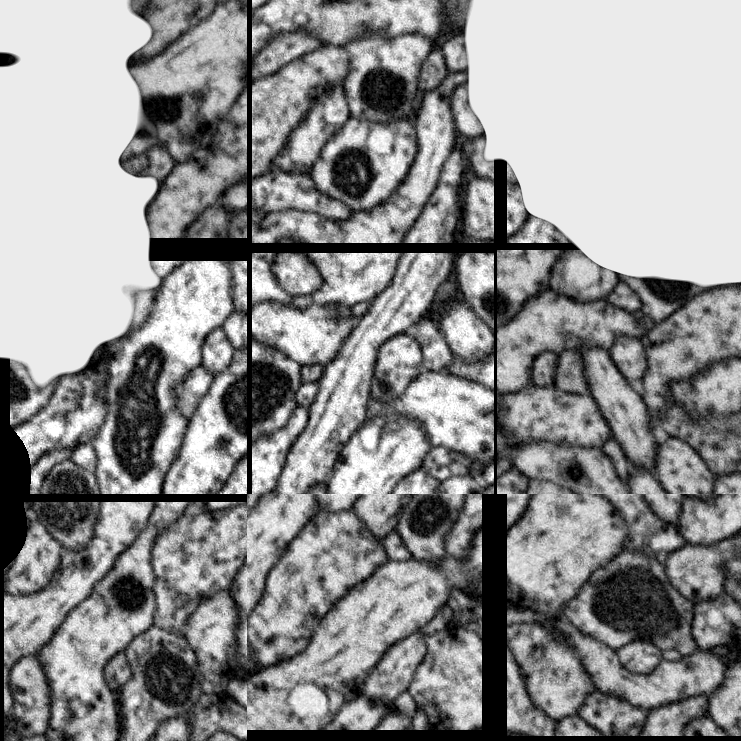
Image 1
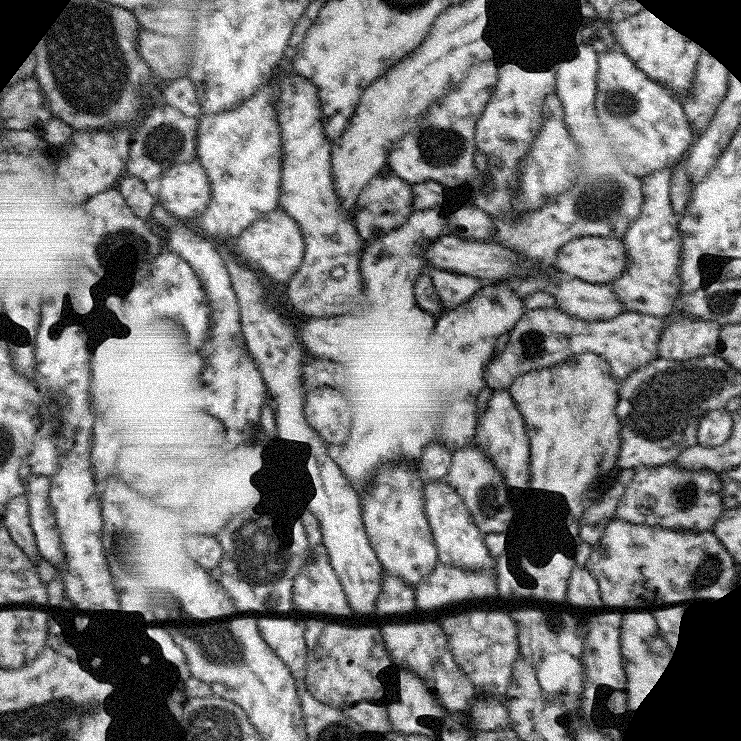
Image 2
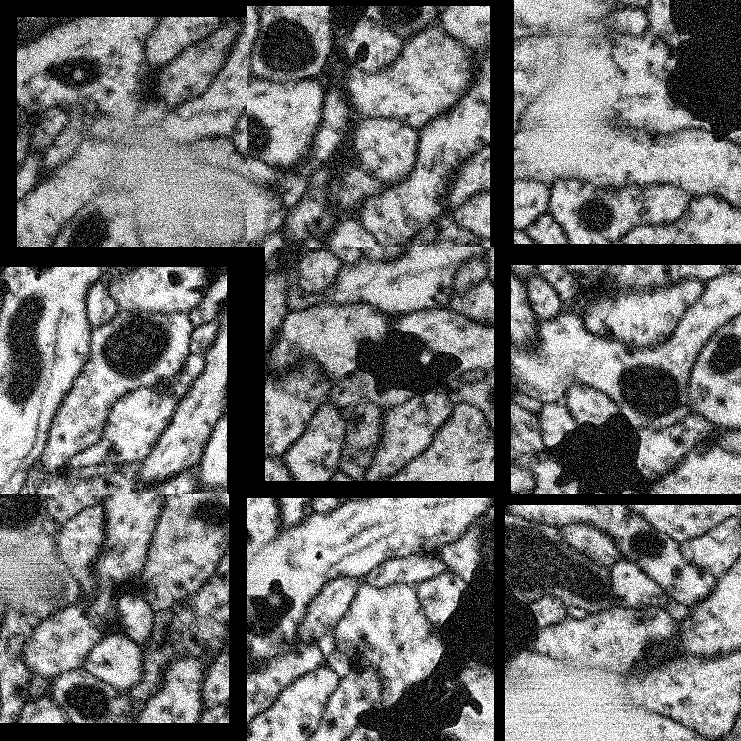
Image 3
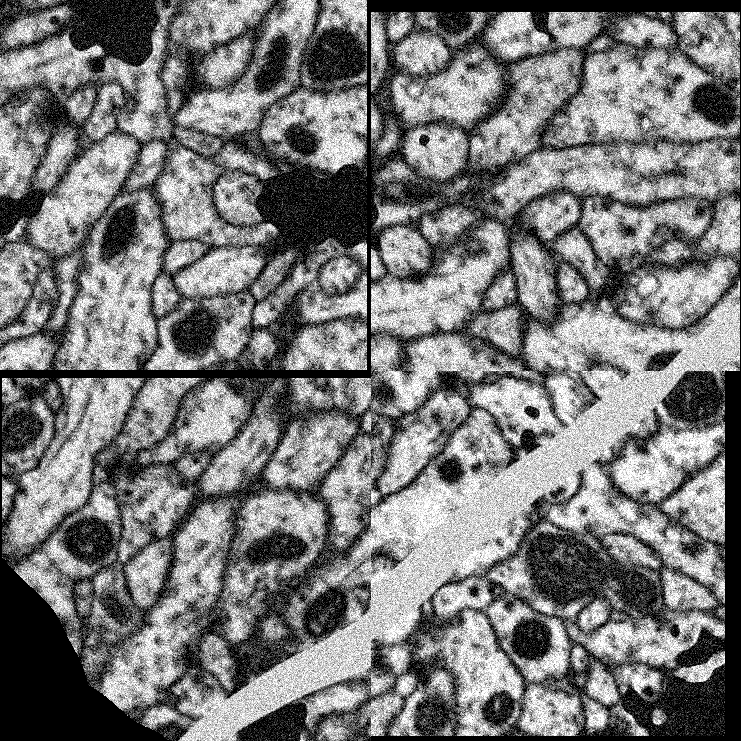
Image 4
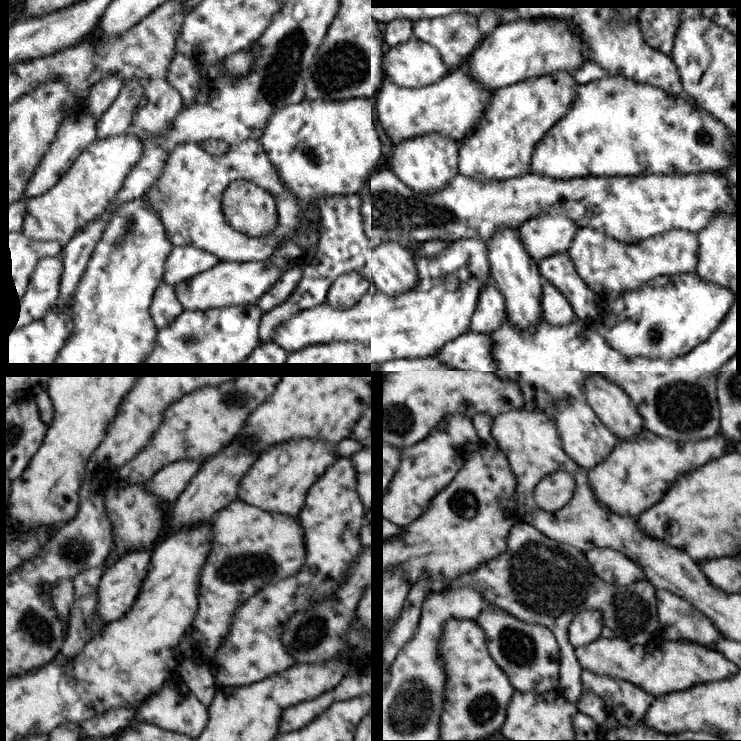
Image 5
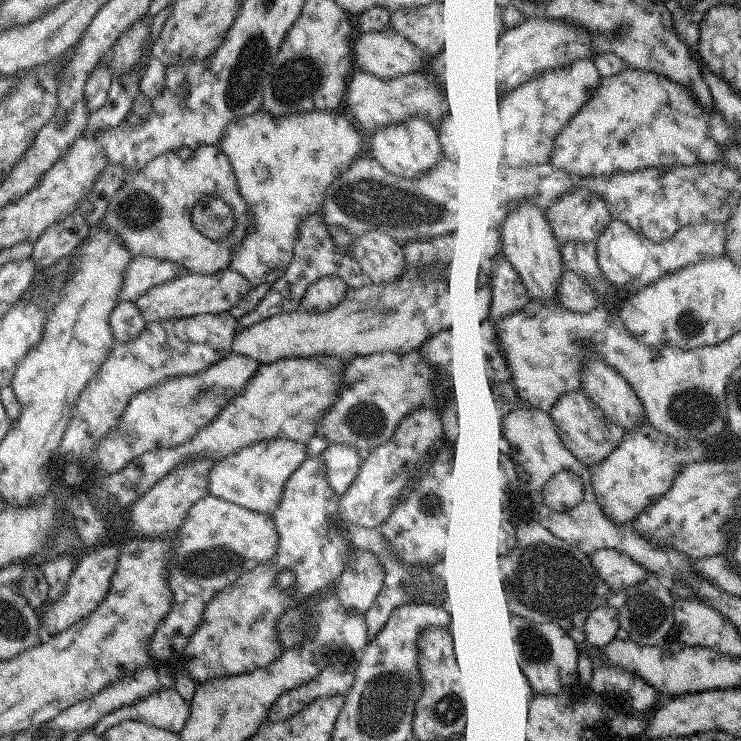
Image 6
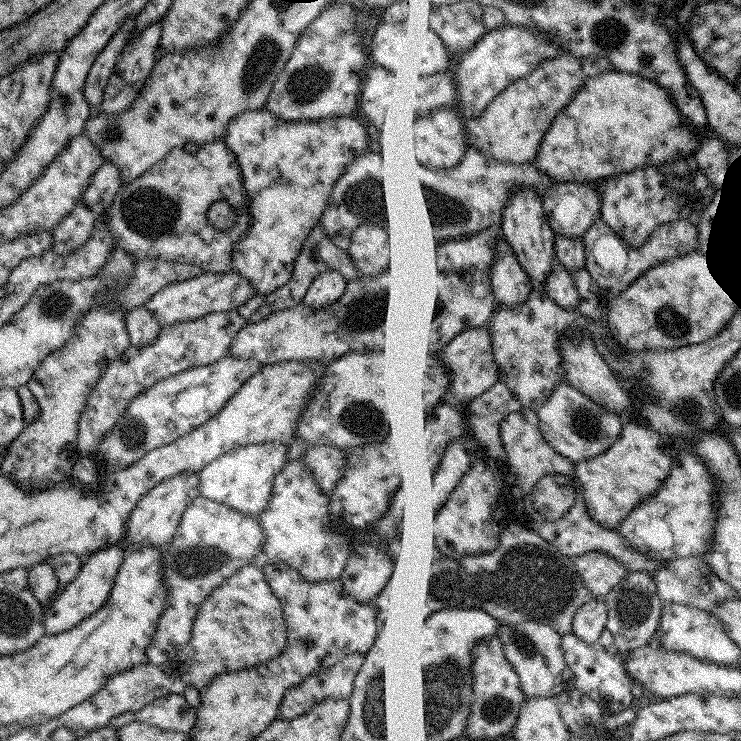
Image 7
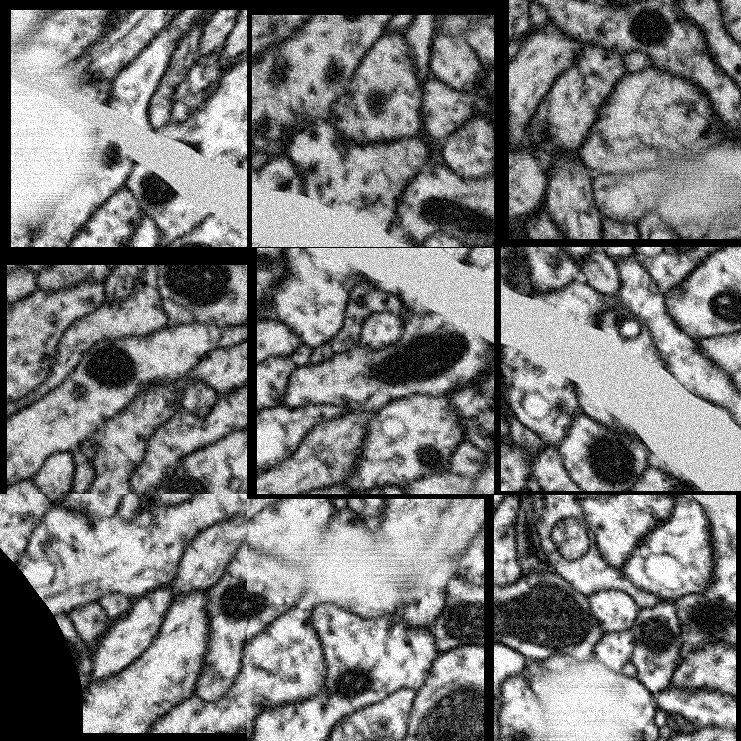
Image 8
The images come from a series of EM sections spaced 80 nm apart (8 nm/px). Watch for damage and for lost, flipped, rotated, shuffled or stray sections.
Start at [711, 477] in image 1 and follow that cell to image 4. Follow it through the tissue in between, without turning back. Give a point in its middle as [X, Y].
[602, 376]

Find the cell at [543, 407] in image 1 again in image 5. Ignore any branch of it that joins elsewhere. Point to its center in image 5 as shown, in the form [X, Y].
[424, 388]

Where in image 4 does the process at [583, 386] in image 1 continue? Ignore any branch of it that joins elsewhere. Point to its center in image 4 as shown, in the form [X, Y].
[504, 329]

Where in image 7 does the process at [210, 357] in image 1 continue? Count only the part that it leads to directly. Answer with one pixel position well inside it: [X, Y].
[145, 330]

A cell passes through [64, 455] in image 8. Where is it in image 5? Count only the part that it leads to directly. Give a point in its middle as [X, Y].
[15, 438]

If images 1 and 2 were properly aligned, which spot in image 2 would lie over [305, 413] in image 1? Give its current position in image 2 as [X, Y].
[310, 522]

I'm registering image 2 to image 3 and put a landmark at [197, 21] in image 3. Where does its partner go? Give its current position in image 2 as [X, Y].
[26, 318]

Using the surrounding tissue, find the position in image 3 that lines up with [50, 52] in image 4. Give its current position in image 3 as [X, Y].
[26, 63]

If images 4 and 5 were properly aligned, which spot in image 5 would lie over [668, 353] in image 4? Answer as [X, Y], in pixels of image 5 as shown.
[673, 381]

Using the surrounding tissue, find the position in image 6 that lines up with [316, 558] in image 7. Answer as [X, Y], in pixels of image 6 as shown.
[319, 559]

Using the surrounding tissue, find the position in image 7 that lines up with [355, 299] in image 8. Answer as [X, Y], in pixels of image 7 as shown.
[305, 251]

